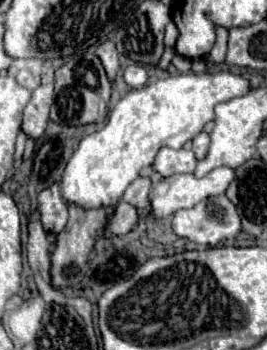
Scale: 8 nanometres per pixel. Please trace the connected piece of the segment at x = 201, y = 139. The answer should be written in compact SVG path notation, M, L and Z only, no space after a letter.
M202 131L202 133L198 133L194 139L192 139L192 149L194 149L194 153L196 153L196 157L198 159L202 159L202 155L206 155L206 147L210 145L210 135L206 133L206 131Z

